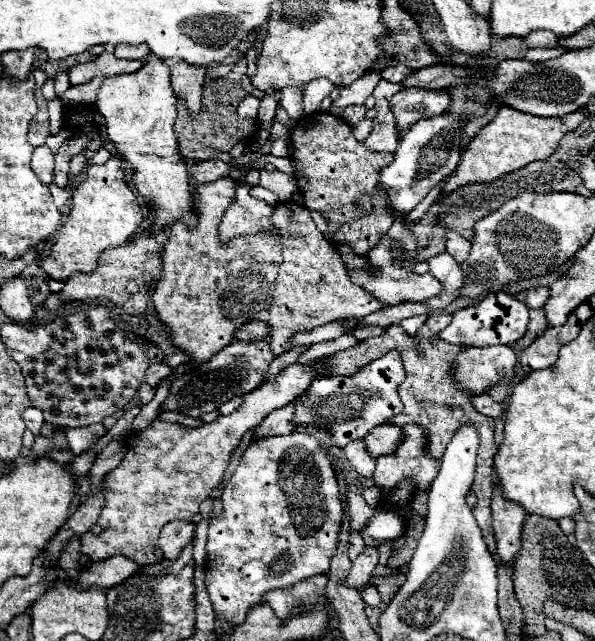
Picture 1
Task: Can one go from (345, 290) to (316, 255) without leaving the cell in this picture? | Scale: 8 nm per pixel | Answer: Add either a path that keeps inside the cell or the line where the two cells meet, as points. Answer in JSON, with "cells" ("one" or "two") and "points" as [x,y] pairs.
{"cells":"one","points":[[339,273]]}

